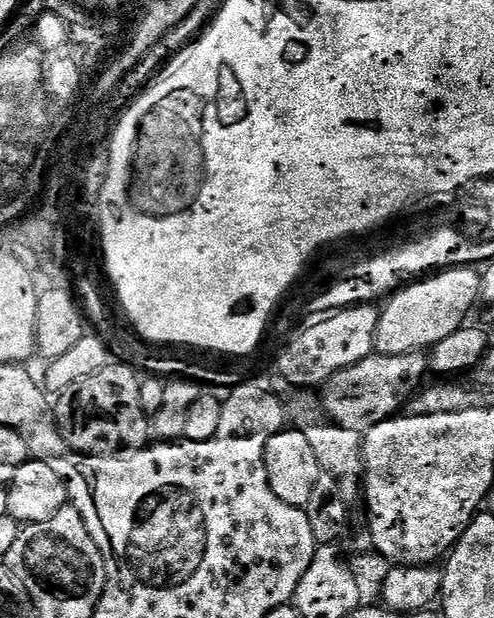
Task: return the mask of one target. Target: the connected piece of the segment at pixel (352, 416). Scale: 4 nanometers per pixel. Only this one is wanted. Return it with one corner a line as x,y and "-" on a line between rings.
414,351
399,355
374,352
361,359
361,363
339,369
330,377
321,389
323,405
331,412
328,413
330,420
336,425
366,431
396,416
416,396
417,390
424,384
422,381
426,373
429,373
429,357
426,352

